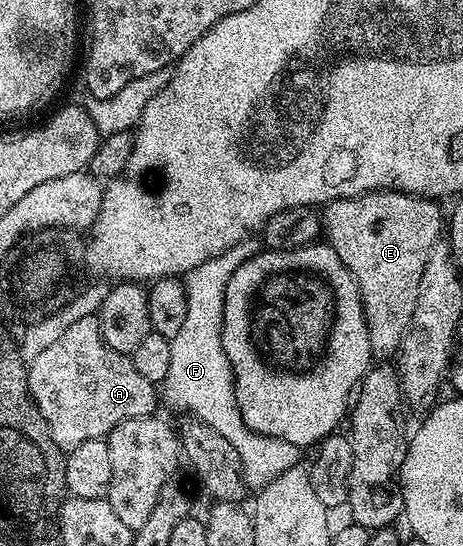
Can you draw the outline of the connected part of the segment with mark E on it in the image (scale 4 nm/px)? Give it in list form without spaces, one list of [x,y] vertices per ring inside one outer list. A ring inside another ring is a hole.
[[[377,189],[374,193],[361,193],[359,197],[330,201],[320,213],[320,225],[325,240],[340,255],[344,267],[356,279],[360,291],[364,319],[368,327],[371,354],[390,359],[402,345],[402,336],[410,326],[412,311],[416,311],[416,295],[420,291],[420,275],[424,275],[424,263],[428,251],[443,236],[444,209],[437,200],[429,197],[414,197],[410,193],[397,193],[391,189]]]

